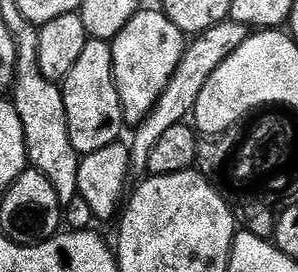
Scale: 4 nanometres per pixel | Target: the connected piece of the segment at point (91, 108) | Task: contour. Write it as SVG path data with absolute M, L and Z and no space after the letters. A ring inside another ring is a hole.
M89 39L83 46L83 54L79 54L75 66L71 66L71 74L65 76L60 89L63 106L67 106L71 146L75 146L78 154L95 154L95 150L103 150L103 146L111 146L122 139L121 131L126 131L127 125L113 73L110 41Z

